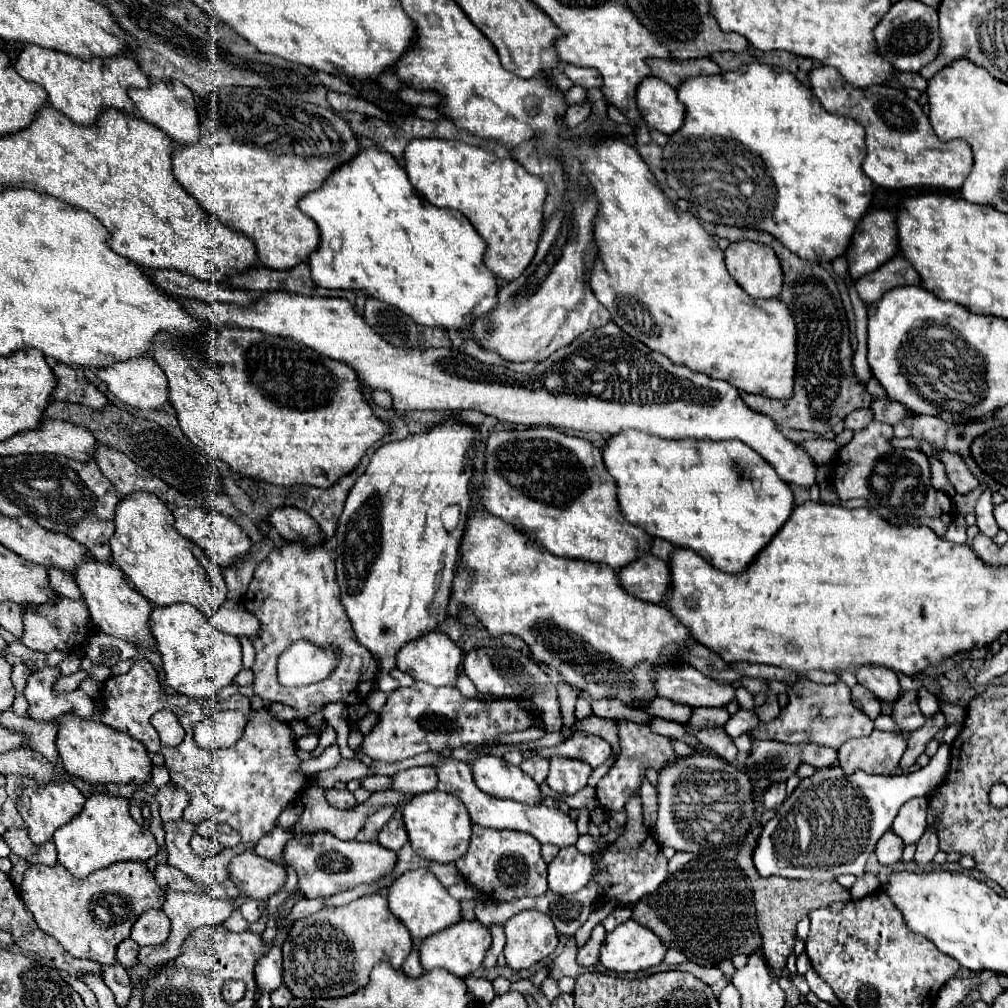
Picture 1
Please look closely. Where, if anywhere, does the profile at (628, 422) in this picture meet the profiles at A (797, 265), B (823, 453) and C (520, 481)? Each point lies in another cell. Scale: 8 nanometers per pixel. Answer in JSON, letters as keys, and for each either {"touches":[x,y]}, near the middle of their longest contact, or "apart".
{"A":{"touches":[760,412]},"B":{"touches":[810,454]},"C":{"touches":[553,427]}}

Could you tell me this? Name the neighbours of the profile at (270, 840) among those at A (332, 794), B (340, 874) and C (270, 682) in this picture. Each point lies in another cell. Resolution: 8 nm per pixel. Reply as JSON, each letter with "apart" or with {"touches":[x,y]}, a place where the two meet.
{"A":"apart","B":{"touches":[284,848]},"C":"apart"}

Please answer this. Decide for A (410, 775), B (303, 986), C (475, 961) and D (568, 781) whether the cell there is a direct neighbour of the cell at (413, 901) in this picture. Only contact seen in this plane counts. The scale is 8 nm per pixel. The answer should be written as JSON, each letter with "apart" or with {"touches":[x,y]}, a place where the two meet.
{"A":"apart","B":{"touches":[398,918]},"C":{"touches":[440,930]},"D":"apart"}

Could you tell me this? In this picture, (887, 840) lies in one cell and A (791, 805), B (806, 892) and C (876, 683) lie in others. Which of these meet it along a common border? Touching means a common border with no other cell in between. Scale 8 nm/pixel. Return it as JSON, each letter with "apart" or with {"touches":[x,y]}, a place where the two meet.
{"A":{"touches":[880,837]},"B":"apart","C":"apart"}

